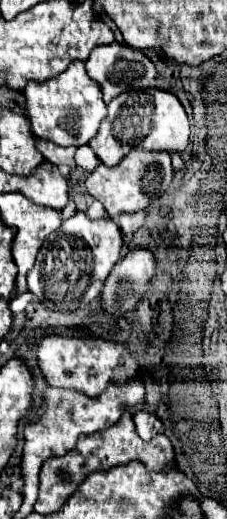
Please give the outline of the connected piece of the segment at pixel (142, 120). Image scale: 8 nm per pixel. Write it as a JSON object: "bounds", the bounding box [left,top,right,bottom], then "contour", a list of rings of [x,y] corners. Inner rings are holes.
{"bounds":[90,88,190,166],"contour":[[[144,88],[128,90],[108,104],[108,116],[100,124],[98,134],[90,140],[90,146],[106,166],[116,166],[122,162],[122,148],[138,146],[142,150],[184,152],[184,148],[188,146],[188,138],[190,120],[176,94],[160,88]]]}

